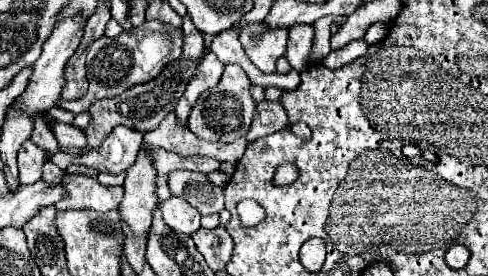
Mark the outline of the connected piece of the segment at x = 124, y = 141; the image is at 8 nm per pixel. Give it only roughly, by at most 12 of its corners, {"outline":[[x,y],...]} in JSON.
{"outline":[[116,126],[98,148],[82,156],[64,152],[48,160],[120,174],[134,164],[144,134]]}

